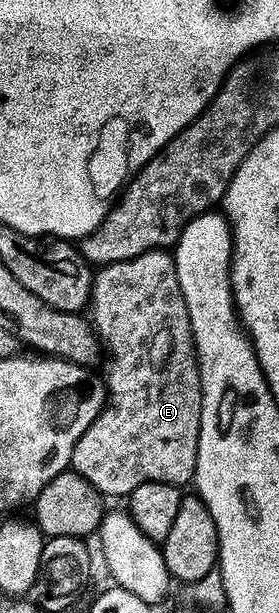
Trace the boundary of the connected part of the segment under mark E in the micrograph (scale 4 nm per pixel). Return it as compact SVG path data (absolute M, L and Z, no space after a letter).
M153 249L133 259L127 259L126 262L102 265L94 273L93 288L89 303L90 310L91 314L89 313L89 316L92 326L98 334L104 349L107 351L107 360L109 356L109 366L107 368L107 374L105 373L105 384L109 399L102 409L102 413L97 416L95 422L88 427L79 442L75 444L75 450L72 451L72 462L70 464L72 471L81 475L93 485L96 491L107 498L110 498L110 496L128 497L131 490L135 490L137 486L142 485L145 481L163 481L168 484L185 486L185 483L188 481L190 483L194 479L197 470L202 390L189 314L187 312L184 294L181 292L181 286L179 286L174 255L162 249Z

